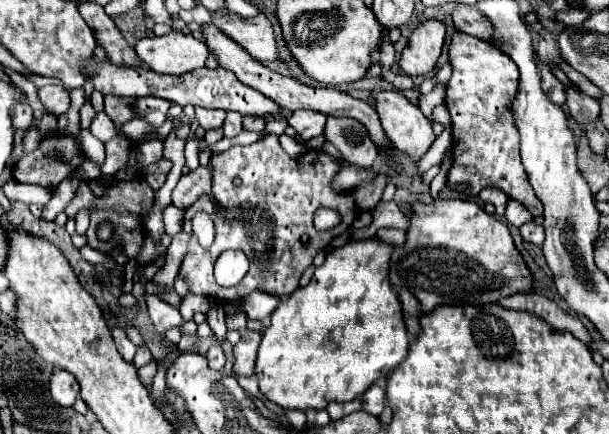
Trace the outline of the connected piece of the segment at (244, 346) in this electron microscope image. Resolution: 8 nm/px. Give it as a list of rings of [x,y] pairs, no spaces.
[[[249,329],[241,331],[241,341],[233,347],[233,353],[235,353],[233,373],[245,375],[245,377],[251,377],[255,373],[255,353],[259,349],[259,337],[261,333],[255,333]]]

